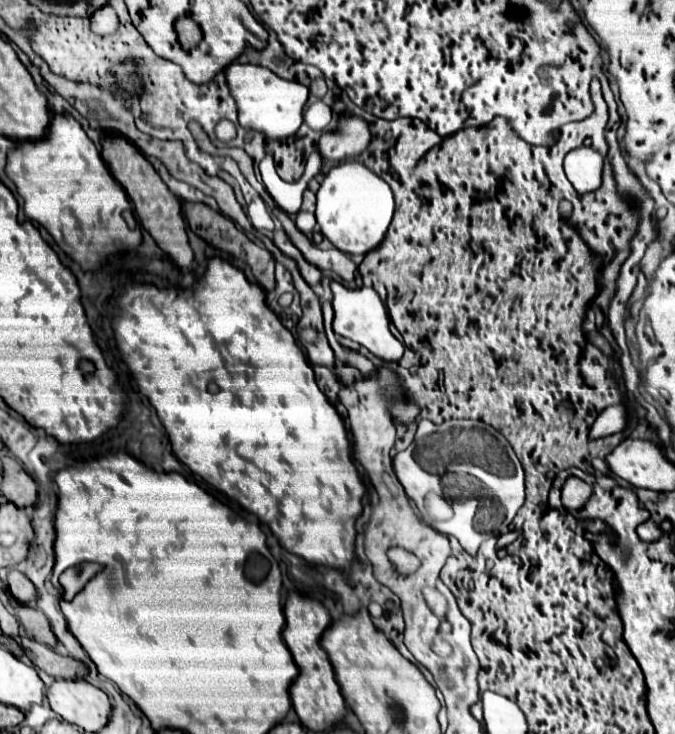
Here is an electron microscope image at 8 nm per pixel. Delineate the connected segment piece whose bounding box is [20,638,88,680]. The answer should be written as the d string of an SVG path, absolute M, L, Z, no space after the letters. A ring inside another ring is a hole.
M22 638L20 646L24 648L24 654L30 658L30 662L44 670L46 674L54 676L54 678L66 678L66 680L76 680L78 676L84 678L88 674L86 666L78 660L72 660L68 656L60 656L58 652L54 652L52 648L48 648L46 644L40 644L32 638Z

